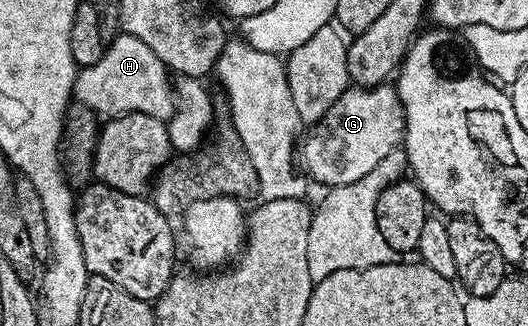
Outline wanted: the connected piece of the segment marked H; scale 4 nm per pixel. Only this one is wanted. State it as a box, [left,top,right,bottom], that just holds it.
[74,34,176,121]

